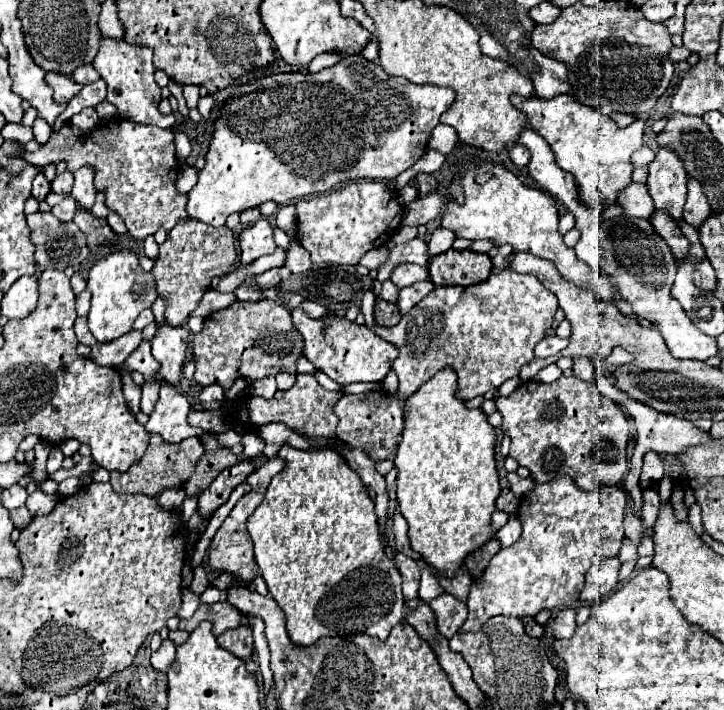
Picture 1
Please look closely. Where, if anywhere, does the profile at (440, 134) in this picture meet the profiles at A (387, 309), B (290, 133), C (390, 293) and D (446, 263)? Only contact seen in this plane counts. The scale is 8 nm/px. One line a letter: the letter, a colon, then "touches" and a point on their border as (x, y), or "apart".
A: apart
B: touches (430, 134)
C: apart
D: apart

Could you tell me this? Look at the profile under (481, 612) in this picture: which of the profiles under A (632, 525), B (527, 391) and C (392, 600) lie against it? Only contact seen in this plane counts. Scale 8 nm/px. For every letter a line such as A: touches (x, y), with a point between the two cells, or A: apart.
A: touches (623, 521)
B: touches (576, 484)
C: apart

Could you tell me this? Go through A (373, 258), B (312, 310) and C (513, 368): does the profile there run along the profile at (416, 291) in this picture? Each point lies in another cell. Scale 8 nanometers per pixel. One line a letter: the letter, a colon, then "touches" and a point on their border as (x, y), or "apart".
A: apart
B: apart
C: touches (419, 302)

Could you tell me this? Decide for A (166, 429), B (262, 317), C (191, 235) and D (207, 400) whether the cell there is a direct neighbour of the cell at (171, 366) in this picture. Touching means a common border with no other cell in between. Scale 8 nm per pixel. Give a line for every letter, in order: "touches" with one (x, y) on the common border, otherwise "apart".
A: touches (166, 381)
B: touches (190, 342)
C: touches (173, 324)
D: apart

